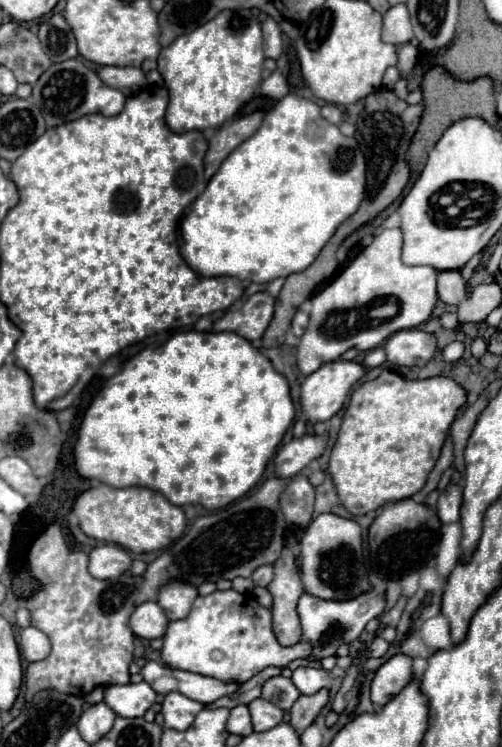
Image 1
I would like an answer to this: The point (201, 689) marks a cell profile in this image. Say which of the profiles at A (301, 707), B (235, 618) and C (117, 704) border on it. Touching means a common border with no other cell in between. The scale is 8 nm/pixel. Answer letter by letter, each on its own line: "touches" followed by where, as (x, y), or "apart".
A: apart
B: touches (199, 673)
C: touches (151, 687)

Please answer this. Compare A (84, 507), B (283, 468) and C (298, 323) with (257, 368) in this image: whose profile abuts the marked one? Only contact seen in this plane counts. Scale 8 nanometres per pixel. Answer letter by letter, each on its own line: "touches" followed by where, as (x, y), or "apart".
A: touches (147, 488)
B: touches (276, 452)
C: apart

